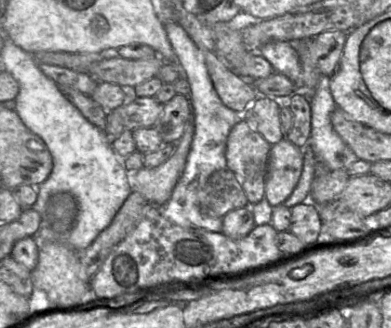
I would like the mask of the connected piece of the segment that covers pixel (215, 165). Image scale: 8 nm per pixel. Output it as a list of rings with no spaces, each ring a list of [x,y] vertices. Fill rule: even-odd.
[[[166,23],[167,38],[179,58],[189,82],[190,103],[194,116],[195,133],[184,171],[179,178],[171,198],[161,207],[162,215],[180,226],[196,226],[210,232],[222,232],[222,218],[204,215],[199,208],[198,193],[210,175],[227,168],[225,151],[228,135],[243,115],[226,107],[219,98],[209,76],[202,51],[196,46],[187,32],[177,23]]]

